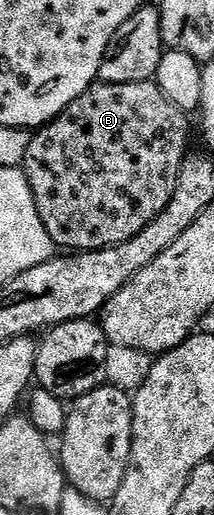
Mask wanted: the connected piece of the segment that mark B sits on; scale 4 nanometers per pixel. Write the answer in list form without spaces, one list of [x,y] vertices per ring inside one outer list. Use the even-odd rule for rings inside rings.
[[[98,81],[40,128],[27,145],[23,170],[54,245],[66,247],[69,253],[98,251],[123,245],[135,233],[143,233],[167,209],[167,201],[175,193],[181,166],[190,150],[189,119],[186,112],[167,101],[156,82],[115,85]]]

